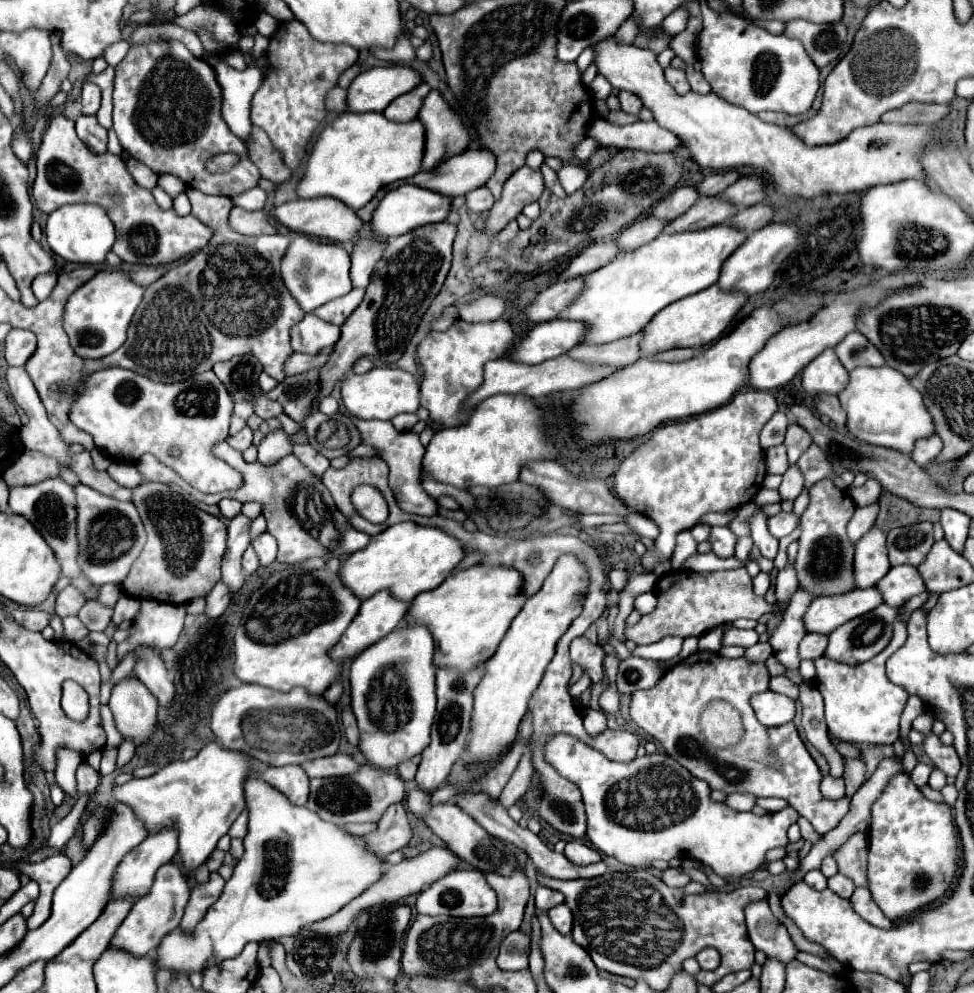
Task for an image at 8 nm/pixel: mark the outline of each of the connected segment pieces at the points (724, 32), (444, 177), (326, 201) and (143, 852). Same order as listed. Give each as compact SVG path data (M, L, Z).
M701 3L701 11L703 31L697 59L715 95L749 113L785 111L789 115L801 115L811 109L819 89L819 69L811 63L803 43L785 35L773 35L735 13L717 13L707 3Z
M467 149L431 171L421 171L409 183L439 191L451 197L467 195L475 187L483 187L495 173L495 155L489 149Z
M317 197L317 199L295 199L289 203L283 203L279 207L273 209L273 215L289 229L297 231L297 233L305 233L305 235L313 235L313 237L323 237L335 243L345 243L351 241L353 235L361 229L361 219L357 217L357 213L347 207L343 201L339 199L331 199L331 197Z
M165 827L153 835L149 835L139 847L135 847L131 853L123 857L123 863L119 865L115 873L115 883L113 883L113 899L119 897L143 897L151 889L155 871L163 865L169 863L177 855L177 831L173 827Z

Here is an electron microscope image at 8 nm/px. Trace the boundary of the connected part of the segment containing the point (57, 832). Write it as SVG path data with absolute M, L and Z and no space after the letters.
M89 795L79 797L79 801L73 805L73 811L71 811L65 819L61 819L59 823L55 823L55 825L51 827L49 847L53 847L53 849L61 849L61 847L73 837L75 827L77 827L77 823L79 823L81 815L85 813L85 805L87 805L87 801L89 801Z

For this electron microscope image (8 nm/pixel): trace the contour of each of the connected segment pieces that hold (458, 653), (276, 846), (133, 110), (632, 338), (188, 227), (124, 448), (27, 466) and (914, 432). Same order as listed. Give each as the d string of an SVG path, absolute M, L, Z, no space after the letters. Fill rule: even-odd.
M473 565L447 577L437 589L419 593L409 607L403 625L423 623L435 639L435 667L459 667L467 671L475 663L495 655L511 621L517 617L527 597L523 595L523 575L513 567Z
M261 777L247 779L245 797L249 809L249 833L243 841L245 853L235 865L233 877L225 883L221 897L209 907L205 919L195 927L195 933L185 935L181 929L175 929L163 937L163 943L155 949L161 969L183 971L189 975L191 971L201 971L211 963L219 963L219 959L239 955L249 941L259 943L263 939L293 937L301 927L337 913L383 877L385 861L367 847L363 837L355 837L345 829L319 819L319 815L307 807L295 807L285 795L267 787Z
M159 41L147 47L129 49L127 57L115 67L115 91L113 91L113 129L121 141L121 147L133 157L147 165L157 175L175 175L187 187L199 189L207 195L235 197L243 191L257 187L261 173L257 165L249 159L247 145L231 135L227 123L221 117L221 87L215 81L215 71L203 59L191 55L183 43ZM219 153L237 153L241 161L227 173L213 175L205 169L205 161Z
M643 331L603 345L581 343L573 347L569 355L575 355L575 359L587 359L587 363L607 363L621 369L633 365L641 357L641 347L639 347L641 339L643 339Z
M55 115L43 133L37 151L37 179L31 189L41 213L53 213L67 203L101 205L115 225L117 239L113 251L125 263L163 265L199 251L211 239L211 229L197 217L179 217L175 211L157 207L151 191L139 187L117 155L91 153L75 133L75 123L65 115Z
M109 367L95 371L95 375L89 375L85 381L83 391L79 397L71 403L69 419L75 423L81 431L89 433L95 441L95 445L115 461L139 461L141 455L149 453L157 457L167 467L175 469L181 479L185 479L191 487L199 489L201 493L221 493L239 489L243 483L243 477L237 469L227 465L223 459L217 459L213 455L213 447L227 439L229 435L229 419L231 419L233 403L231 395L227 395L227 389L219 383L217 375L213 371L195 373L185 381L179 383L155 383L143 375L135 375L133 371L121 369L121 367ZM171 447L179 447L181 455L173 459L169 455Z
M26 450L21 459L5 471L5 483L9 487L35 485L43 479L55 478L59 475L61 463L51 457L42 456L41 452Z
M857 367L849 373L849 385L839 393L841 405L847 411L847 429L861 441L879 447L891 447L911 455L915 441L927 439L935 433L933 419L923 405L921 393L909 383L905 375L883 367Z

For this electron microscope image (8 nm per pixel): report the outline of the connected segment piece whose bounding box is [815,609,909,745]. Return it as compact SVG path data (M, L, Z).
M899 609L895 623L893 623L893 637L889 641L889 645L885 647L883 653L875 655L873 659L861 663L861 665L845 665L845 663L835 663L827 657L819 657L815 659L815 667L817 667L817 679L815 679L815 687L819 689L819 693L825 699L825 721L827 727L831 731L833 737L841 739L841 741L849 741L849 743L873 743L873 745L891 745L899 739L899 717L901 711L907 703L907 691L903 691L899 685L891 683L885 675L885 661L889 655L895 653L895 649L899 649L907 639L907 623L903 621L903 609Z

